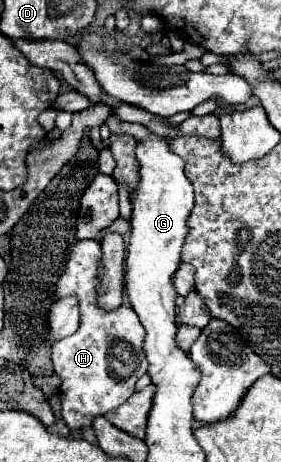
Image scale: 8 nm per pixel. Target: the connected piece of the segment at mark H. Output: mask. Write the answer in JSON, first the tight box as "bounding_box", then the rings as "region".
{"bounding_box":[52,242,148,432],"region":[[[76,242],[68,256],[64,274],[54,288],[56,300],[70,294],[76,294],[80,298],[80,328],[76,330],[76,334],[62,338],[52,346],[54,372],[62,378],[62,416],[74,432],[78,432],[82,426],[90,426],[96,416],[106,414],[108,410],[114,410],[122,402],[126,402],[126,398],[136,392],[134,384],[138,382],[138,378],[148,370],[148,360],[142,352],[144,328],[134,310],[120,306],[114,312],[104,312],[96,306],[96,274],[100,256],[102,252],[98,242]]]}

